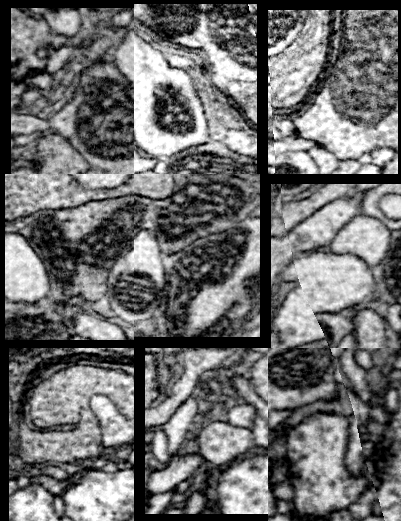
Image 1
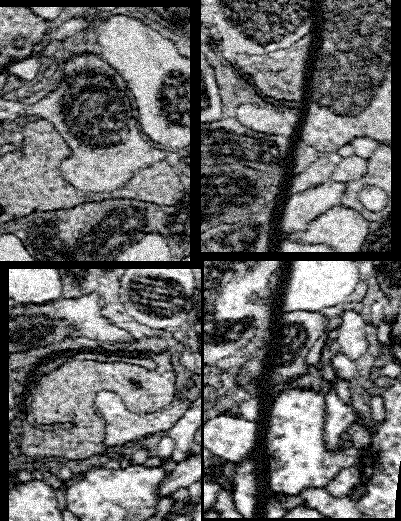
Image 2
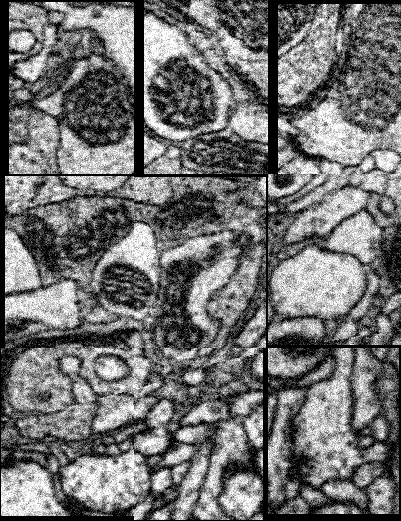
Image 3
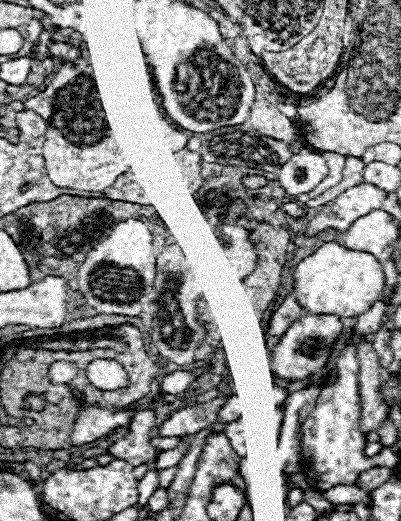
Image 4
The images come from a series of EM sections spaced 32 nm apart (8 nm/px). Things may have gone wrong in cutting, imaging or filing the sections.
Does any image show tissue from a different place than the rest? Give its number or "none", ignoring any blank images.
none

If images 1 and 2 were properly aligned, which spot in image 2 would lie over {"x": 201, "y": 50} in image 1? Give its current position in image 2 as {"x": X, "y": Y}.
{"x": 210, "y": 26}

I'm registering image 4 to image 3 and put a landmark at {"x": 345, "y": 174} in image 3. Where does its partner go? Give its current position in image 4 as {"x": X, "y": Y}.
{"x": 358, "y": 173}

